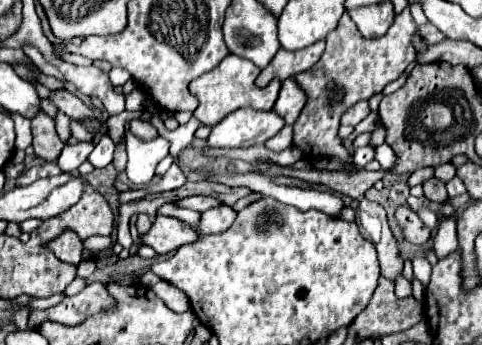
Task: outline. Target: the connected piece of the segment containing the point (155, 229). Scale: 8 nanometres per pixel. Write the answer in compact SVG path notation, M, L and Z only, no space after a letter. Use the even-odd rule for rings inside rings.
M157 215L151 229L143 235L143 243L153 247L157 253L175 251L177 247L185 243L193 243L195 239L197 233L191 225L165 215Z

